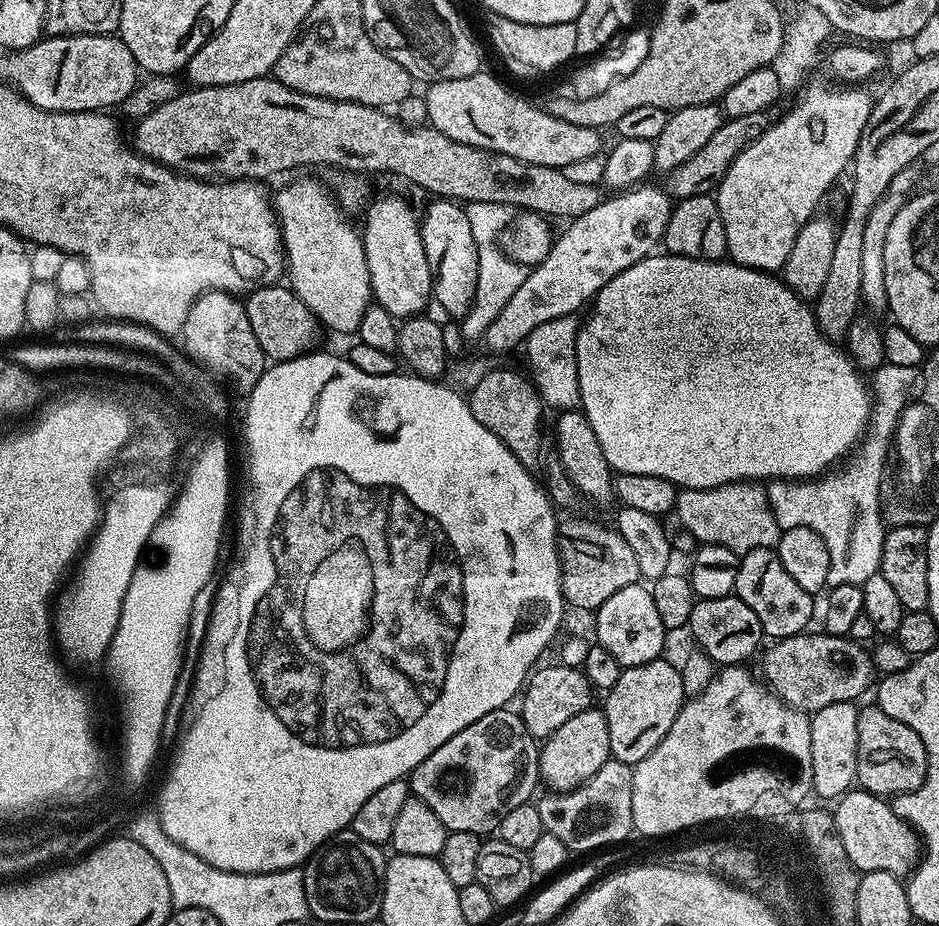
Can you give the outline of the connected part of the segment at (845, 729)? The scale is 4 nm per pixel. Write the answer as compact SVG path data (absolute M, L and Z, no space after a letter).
M853 701L834 702L810 716L810 762L812 763L812 792L822 799L835 801L857 783L858 718L860 708Z

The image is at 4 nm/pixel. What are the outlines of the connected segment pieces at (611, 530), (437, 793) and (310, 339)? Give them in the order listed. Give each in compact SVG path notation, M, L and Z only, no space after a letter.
M561 519L556 545L560 551L560 585L564 591L564 603L569 609L595 610L606 602L606 598L618 594L618 590L641 583L638 560L615 527L603 528L592 520Z
M508 706L482 714L478 722L458 730L410 774L411 795L426 802L449 832L477 834L495 833L514 806L533 799L532 791L540 783L538 742L526 730L519 711Z
M280 287L256 288L247 293L243 301L246 318L250 318L250 327L254 329L254 338L258 338L258 346L262 346L265 357L272 362L305 355L315 345L312 343L316 340L318 329L316 315L296 297L291 287Z

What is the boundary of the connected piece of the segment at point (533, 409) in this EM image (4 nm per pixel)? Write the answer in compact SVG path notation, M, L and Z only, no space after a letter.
M508 368L488 370L477 384L471 385L466 399L474 418L486 426L520 461L535 465L540 456L540 408L541 396L527 375L519 376Z

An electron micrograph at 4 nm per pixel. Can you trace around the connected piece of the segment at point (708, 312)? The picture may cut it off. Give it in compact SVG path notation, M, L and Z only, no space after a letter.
M653 254L646 257L642 262L630 266L630 270L622 270L591 301L590 309L592 313L582 320L579 325L579 332L576 340L576 362L578 386L580 387L580 405L579 407L586 414L590 426L594 426L594 434L598 434L598 446L602 446L602 454L606 454L606 462L611 466L613 473L619 474L654 474L658 478L666 478L671 484L676 485L677 489L687 488L716 488L724 484L735 484L737 482L768 482L768 481L803 481L805 478L816 478L821 474L827 473L839 456L847 457L849 453L857 447L858 441L865 435L866 425L869 423L870 415L870 388L858 371L855 364L852 363L852 357L848 355L843 347L835 344L835 339L829 338L824 331L820 329L813 312L813 305L809 301L802 299L790 286L785 284L779 275L770 272L760 272L756 268L747 268L741 264L733 262L731 259L722 260L695 260L685 256L674 256L671 254Z

